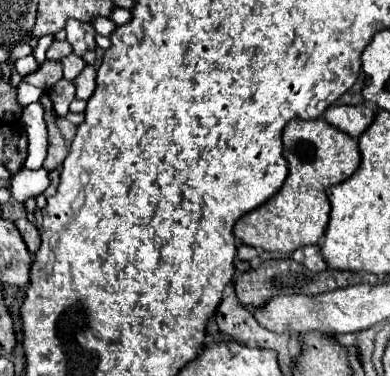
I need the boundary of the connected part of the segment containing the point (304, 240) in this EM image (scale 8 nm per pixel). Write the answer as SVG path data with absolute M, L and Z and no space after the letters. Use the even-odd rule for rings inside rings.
M323 118L291 120L283 130L283 156L289 164L289 176L281 190L259 208L241 216L233 228L239 242L267 252L291 254L297 248L317 244L325 236L329 222L329 200L325 190L347 180L361 164L355 138L343 134Z

